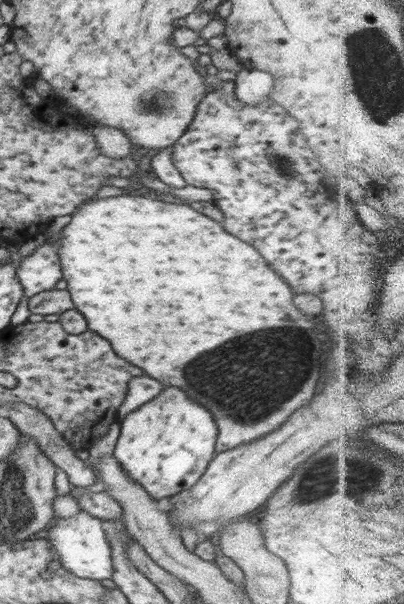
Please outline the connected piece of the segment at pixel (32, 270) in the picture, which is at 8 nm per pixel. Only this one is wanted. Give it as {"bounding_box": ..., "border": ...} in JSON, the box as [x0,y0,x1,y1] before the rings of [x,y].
{"bounding_box":[16,236,62,298],"border":[[[54,236],[22,258],[16,273],[23,295],[31,298],[41,291],[56,289],[56,283],[62,279],[58,248],[57,236]]]}

